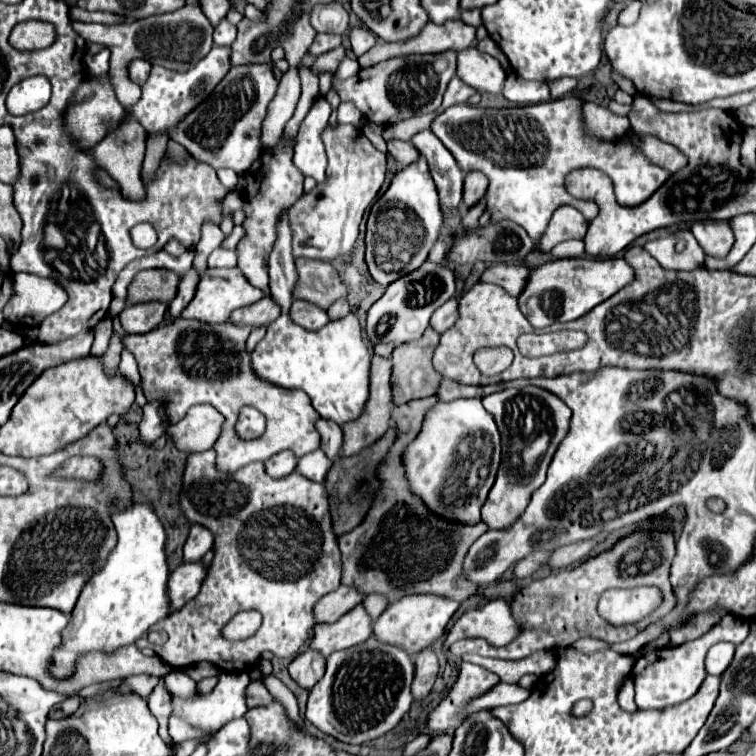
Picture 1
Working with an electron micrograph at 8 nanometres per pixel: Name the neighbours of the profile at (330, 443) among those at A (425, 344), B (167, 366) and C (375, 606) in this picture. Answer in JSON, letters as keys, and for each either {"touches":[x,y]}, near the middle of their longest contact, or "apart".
{"A":"apart","B":{"touches":[318,432]},"C":"apart"}

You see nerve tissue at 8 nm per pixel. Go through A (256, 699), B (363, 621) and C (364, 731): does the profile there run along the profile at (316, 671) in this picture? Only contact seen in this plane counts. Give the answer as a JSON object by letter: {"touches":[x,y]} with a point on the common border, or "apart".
{"A":"apart","B":{"touches":[318,652]},"C":{"touches":[321,677]}}

